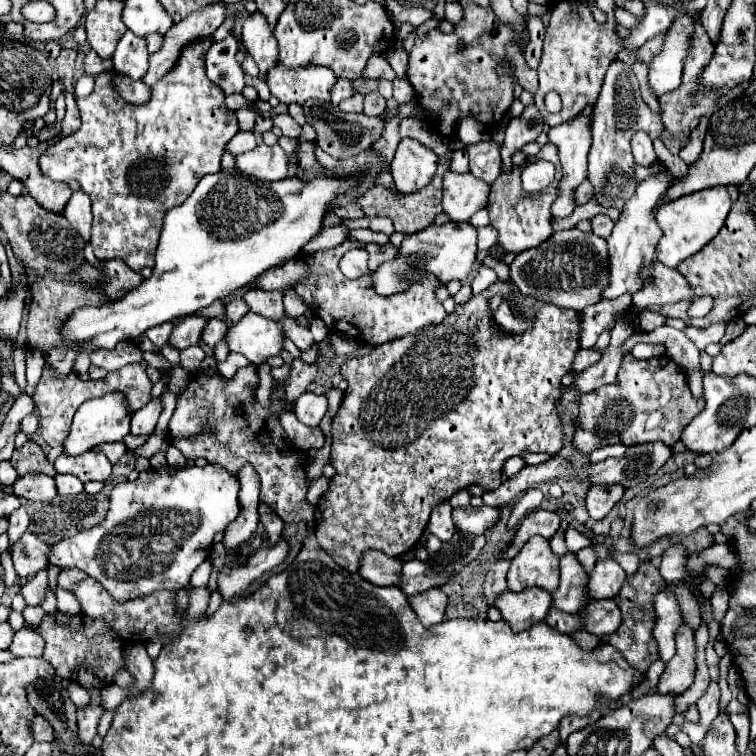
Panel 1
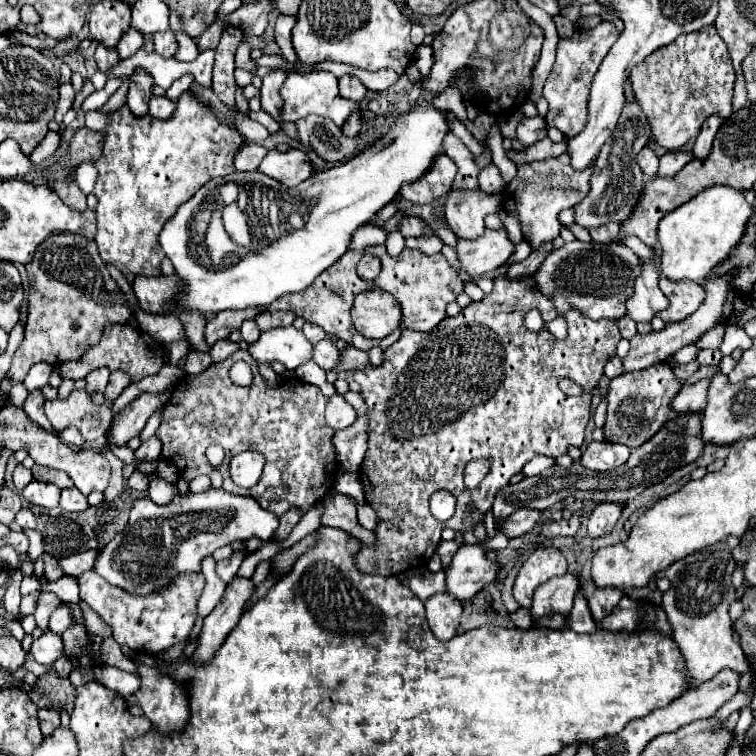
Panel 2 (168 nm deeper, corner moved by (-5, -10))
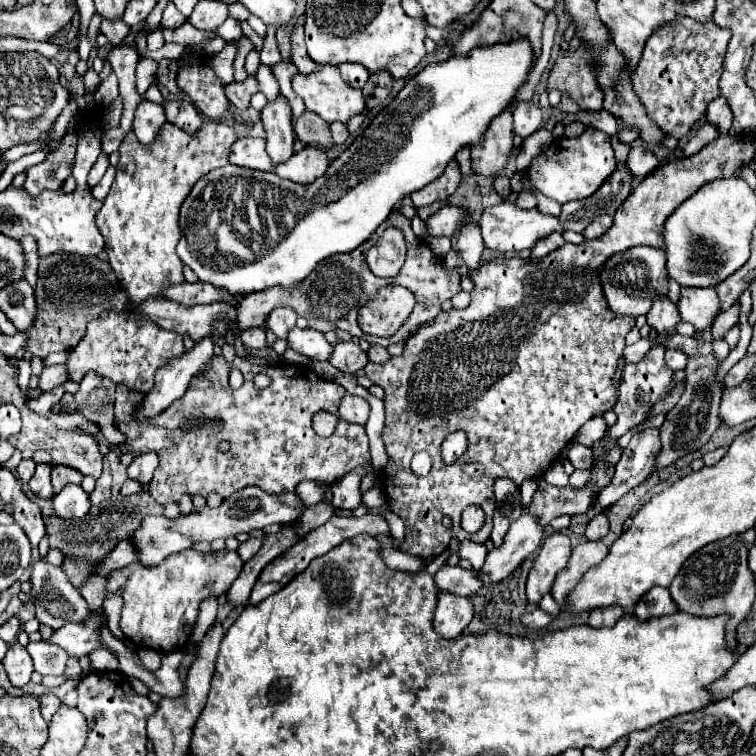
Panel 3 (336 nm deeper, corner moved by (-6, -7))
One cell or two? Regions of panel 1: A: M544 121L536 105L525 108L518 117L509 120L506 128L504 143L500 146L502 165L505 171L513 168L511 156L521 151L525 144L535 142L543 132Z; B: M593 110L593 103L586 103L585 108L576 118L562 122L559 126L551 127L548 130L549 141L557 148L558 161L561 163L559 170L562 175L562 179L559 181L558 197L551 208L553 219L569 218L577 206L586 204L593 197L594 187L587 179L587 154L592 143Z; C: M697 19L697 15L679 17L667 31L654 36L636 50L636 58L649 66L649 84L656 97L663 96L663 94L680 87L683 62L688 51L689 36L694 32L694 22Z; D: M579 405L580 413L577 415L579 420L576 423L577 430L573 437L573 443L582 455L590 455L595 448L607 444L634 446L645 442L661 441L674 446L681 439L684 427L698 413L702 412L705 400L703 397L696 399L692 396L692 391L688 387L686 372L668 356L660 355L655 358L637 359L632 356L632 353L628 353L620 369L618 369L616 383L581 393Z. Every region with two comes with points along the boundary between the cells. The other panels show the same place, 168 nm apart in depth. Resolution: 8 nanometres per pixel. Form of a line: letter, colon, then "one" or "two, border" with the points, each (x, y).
A: one
B: two, border (586, 179), (573, 190), (572, 197), (576, 206)
C: two, border (667, 31), (661, 49), (651, 59), (649, 66)
D: one

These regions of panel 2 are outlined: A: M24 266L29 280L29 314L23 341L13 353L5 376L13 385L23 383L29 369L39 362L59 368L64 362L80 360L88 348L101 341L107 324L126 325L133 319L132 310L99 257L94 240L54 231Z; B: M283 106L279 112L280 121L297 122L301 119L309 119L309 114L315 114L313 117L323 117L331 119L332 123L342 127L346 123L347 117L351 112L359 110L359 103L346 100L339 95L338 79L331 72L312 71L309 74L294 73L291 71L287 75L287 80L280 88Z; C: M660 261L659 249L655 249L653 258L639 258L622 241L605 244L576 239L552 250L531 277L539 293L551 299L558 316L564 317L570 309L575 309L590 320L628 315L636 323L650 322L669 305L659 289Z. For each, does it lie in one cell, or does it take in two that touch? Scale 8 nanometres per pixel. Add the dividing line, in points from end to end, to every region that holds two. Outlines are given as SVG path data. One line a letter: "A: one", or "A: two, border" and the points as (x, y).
A: one
B: one
C: two, border (639, 258), (641, 269), (633, 280), (632, 294), (625, 300), (626, 314)

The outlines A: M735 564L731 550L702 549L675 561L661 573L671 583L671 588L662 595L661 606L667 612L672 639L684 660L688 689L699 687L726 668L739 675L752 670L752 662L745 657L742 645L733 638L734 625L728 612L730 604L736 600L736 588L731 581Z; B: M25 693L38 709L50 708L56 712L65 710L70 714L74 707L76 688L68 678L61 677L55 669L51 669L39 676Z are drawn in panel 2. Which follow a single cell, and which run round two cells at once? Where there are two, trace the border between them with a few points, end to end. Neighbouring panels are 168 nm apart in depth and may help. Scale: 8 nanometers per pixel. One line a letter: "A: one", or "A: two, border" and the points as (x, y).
A: one
B: one

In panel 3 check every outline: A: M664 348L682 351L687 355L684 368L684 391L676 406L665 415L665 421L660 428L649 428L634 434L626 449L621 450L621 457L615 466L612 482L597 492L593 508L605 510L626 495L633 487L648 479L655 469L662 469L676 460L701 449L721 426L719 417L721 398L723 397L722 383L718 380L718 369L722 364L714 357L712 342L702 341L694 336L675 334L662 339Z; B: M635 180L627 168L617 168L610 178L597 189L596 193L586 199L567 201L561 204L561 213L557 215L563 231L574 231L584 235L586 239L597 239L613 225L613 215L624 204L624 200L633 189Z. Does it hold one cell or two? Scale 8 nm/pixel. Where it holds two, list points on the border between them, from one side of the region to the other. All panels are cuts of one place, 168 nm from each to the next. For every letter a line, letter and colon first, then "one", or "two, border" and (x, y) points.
A: two, border (660, 428), (661, 445), (655, 457), (654, 466), (656, 468)
B: two, border (612, 216), (607, 213), (600, 214), (582, 233)

